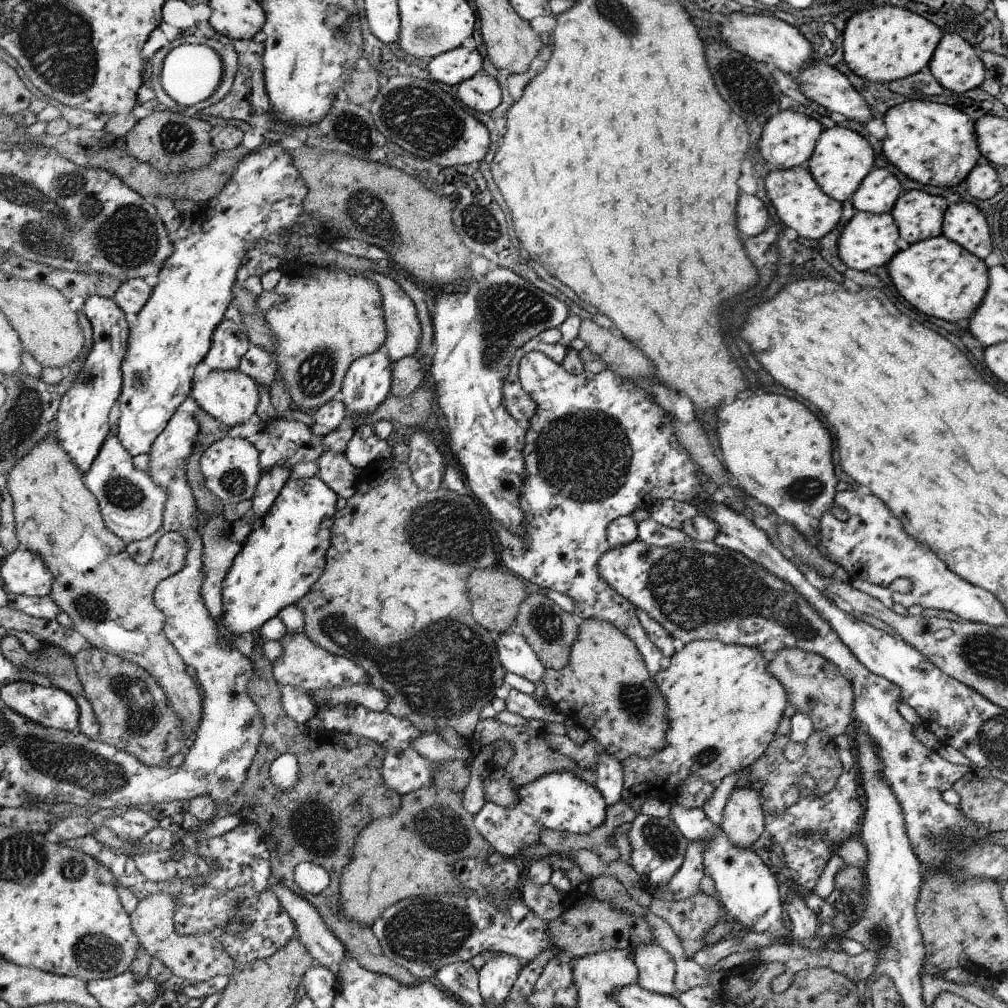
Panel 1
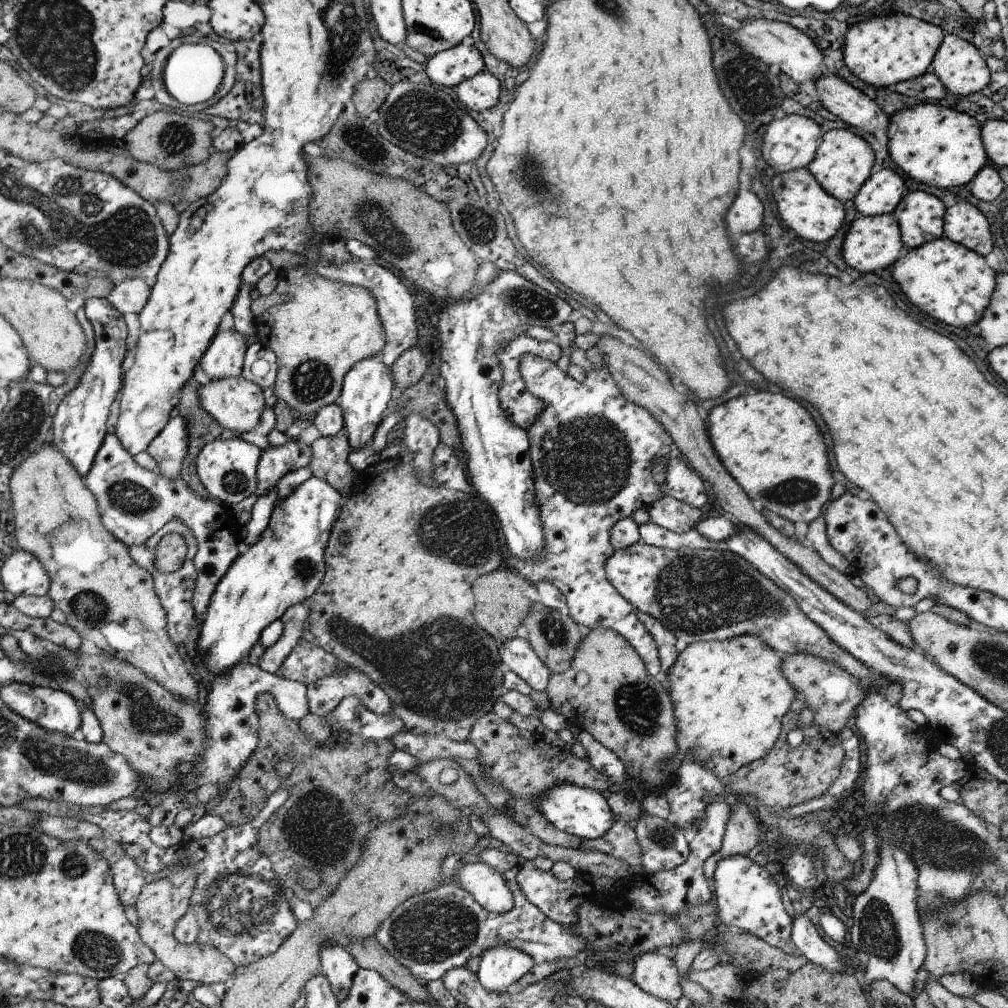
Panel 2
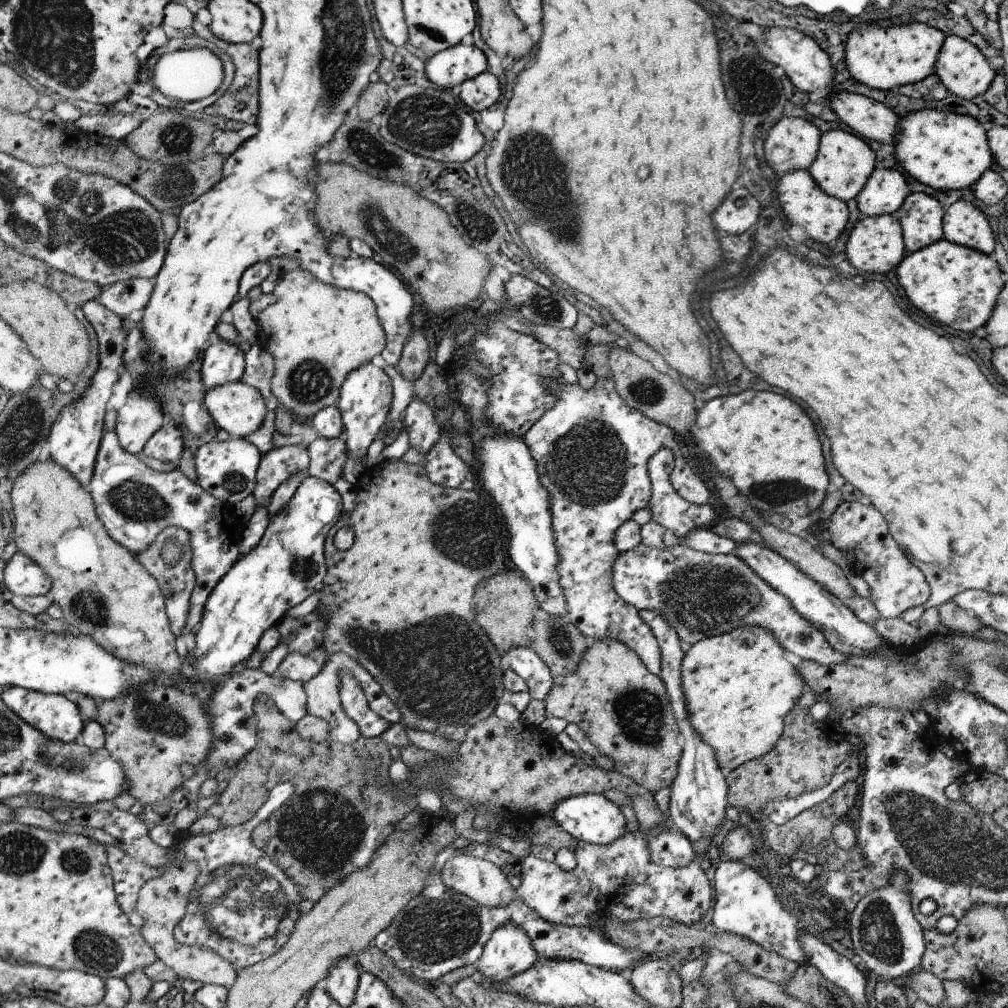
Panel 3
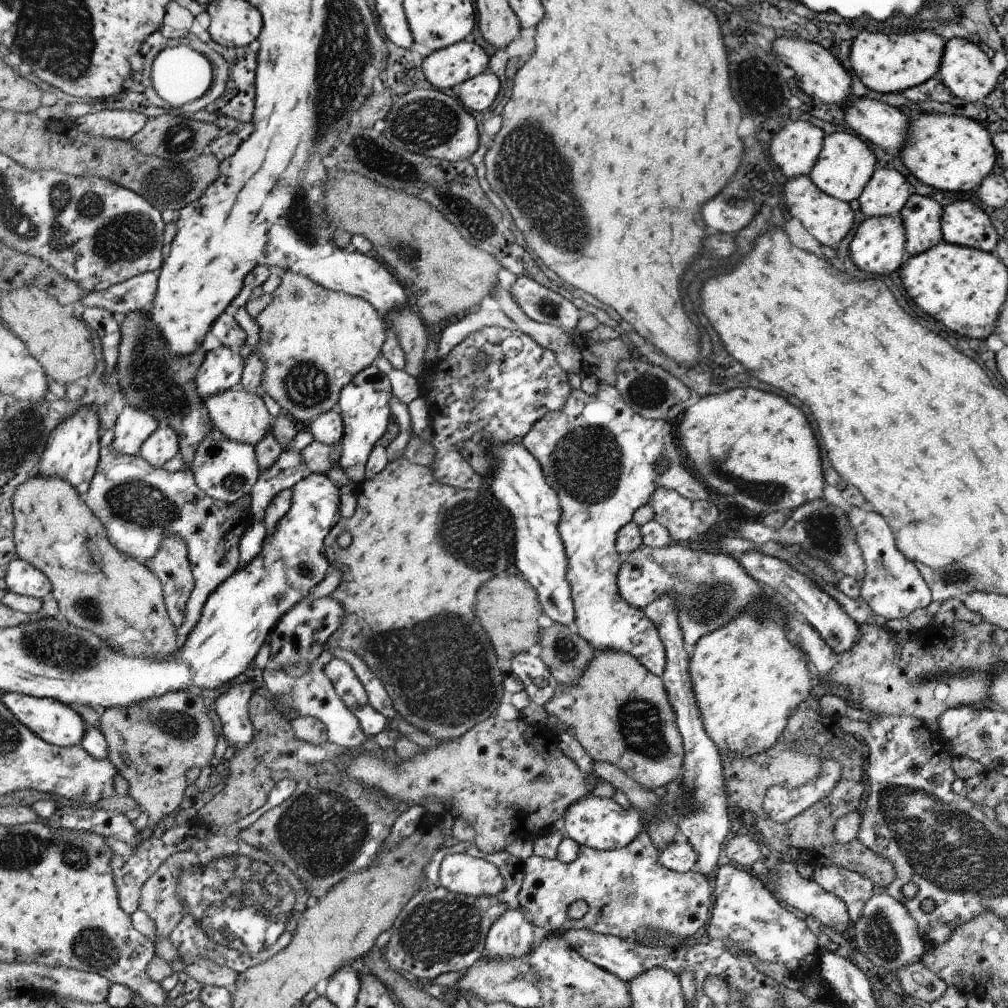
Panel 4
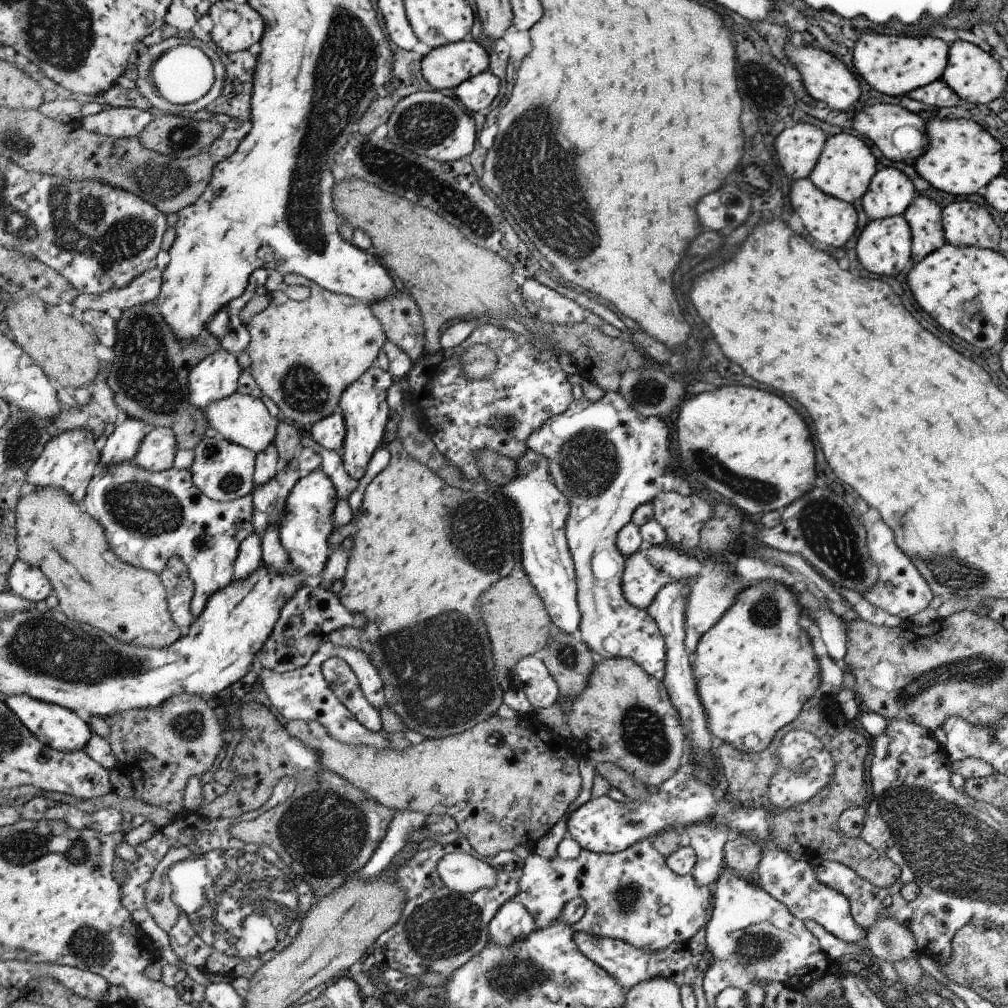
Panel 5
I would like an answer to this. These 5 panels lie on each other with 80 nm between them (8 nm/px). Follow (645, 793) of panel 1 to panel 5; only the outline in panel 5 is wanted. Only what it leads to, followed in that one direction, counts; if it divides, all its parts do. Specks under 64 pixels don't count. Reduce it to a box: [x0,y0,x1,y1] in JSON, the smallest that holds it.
[692,580,820,752]

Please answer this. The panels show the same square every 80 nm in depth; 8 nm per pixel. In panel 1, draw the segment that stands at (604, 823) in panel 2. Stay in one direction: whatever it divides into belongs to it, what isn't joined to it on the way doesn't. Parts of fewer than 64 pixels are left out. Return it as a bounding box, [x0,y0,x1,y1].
[475,771,607,859]

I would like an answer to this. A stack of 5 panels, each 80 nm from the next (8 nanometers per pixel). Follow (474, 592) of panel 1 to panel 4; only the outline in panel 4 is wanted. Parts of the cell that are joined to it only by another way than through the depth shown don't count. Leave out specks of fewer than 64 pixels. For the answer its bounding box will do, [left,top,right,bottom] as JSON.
[476,572,542,660]

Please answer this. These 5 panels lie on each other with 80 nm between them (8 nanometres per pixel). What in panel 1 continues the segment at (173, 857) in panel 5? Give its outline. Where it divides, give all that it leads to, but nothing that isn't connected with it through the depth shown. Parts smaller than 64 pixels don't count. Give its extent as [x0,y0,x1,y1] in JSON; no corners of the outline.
[132,892,236,983]

